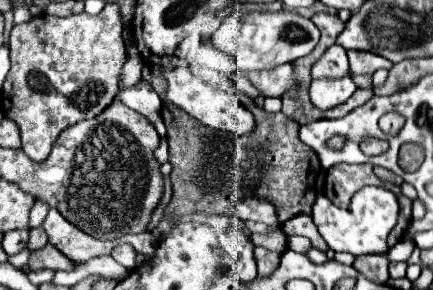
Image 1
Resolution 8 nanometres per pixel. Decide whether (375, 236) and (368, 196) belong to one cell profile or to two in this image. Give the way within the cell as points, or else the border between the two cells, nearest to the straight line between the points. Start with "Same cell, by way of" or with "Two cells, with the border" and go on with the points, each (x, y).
Same cell, by way of (370, 223)

